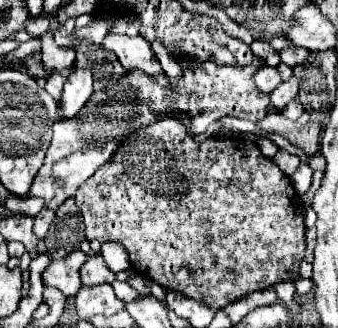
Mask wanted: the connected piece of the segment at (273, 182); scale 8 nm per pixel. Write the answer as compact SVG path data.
M166 119L166 121L158 121L152 125L152 133L148 135L130 135L122 141L120 149L116 151L116 155L112 157L112 161L108 161L106 165L102 165L84 185L80 185L80 189L74 195L78 209L82 211L82 219L86 225L86 239L98 239L100 243L104 241L118 241L124 245L124 249L128 251L130 263L132 267L146 275L148 279L152 279L154 283L162 285L166 291L178 291L190 299L196 301L204 301L212 311L224 309L228 303L242 299L254 291L262 291L268 287L274 287L278 281L288 281L290 279L290 271L298 273L300 269L300 261L304 257L304 249L306 249L306 241L304 241L304 233L306 233L306 225L304 225L304 205L300 201L300 197L296 195L290 177L286 177L272 159L264 157L262 151L258 149L256 143L246 141L246 139L236 139L236 137L208 137L202 143L194 141L194 137L190 137L184 129L184 125L180 125L180 121L174 119Z

